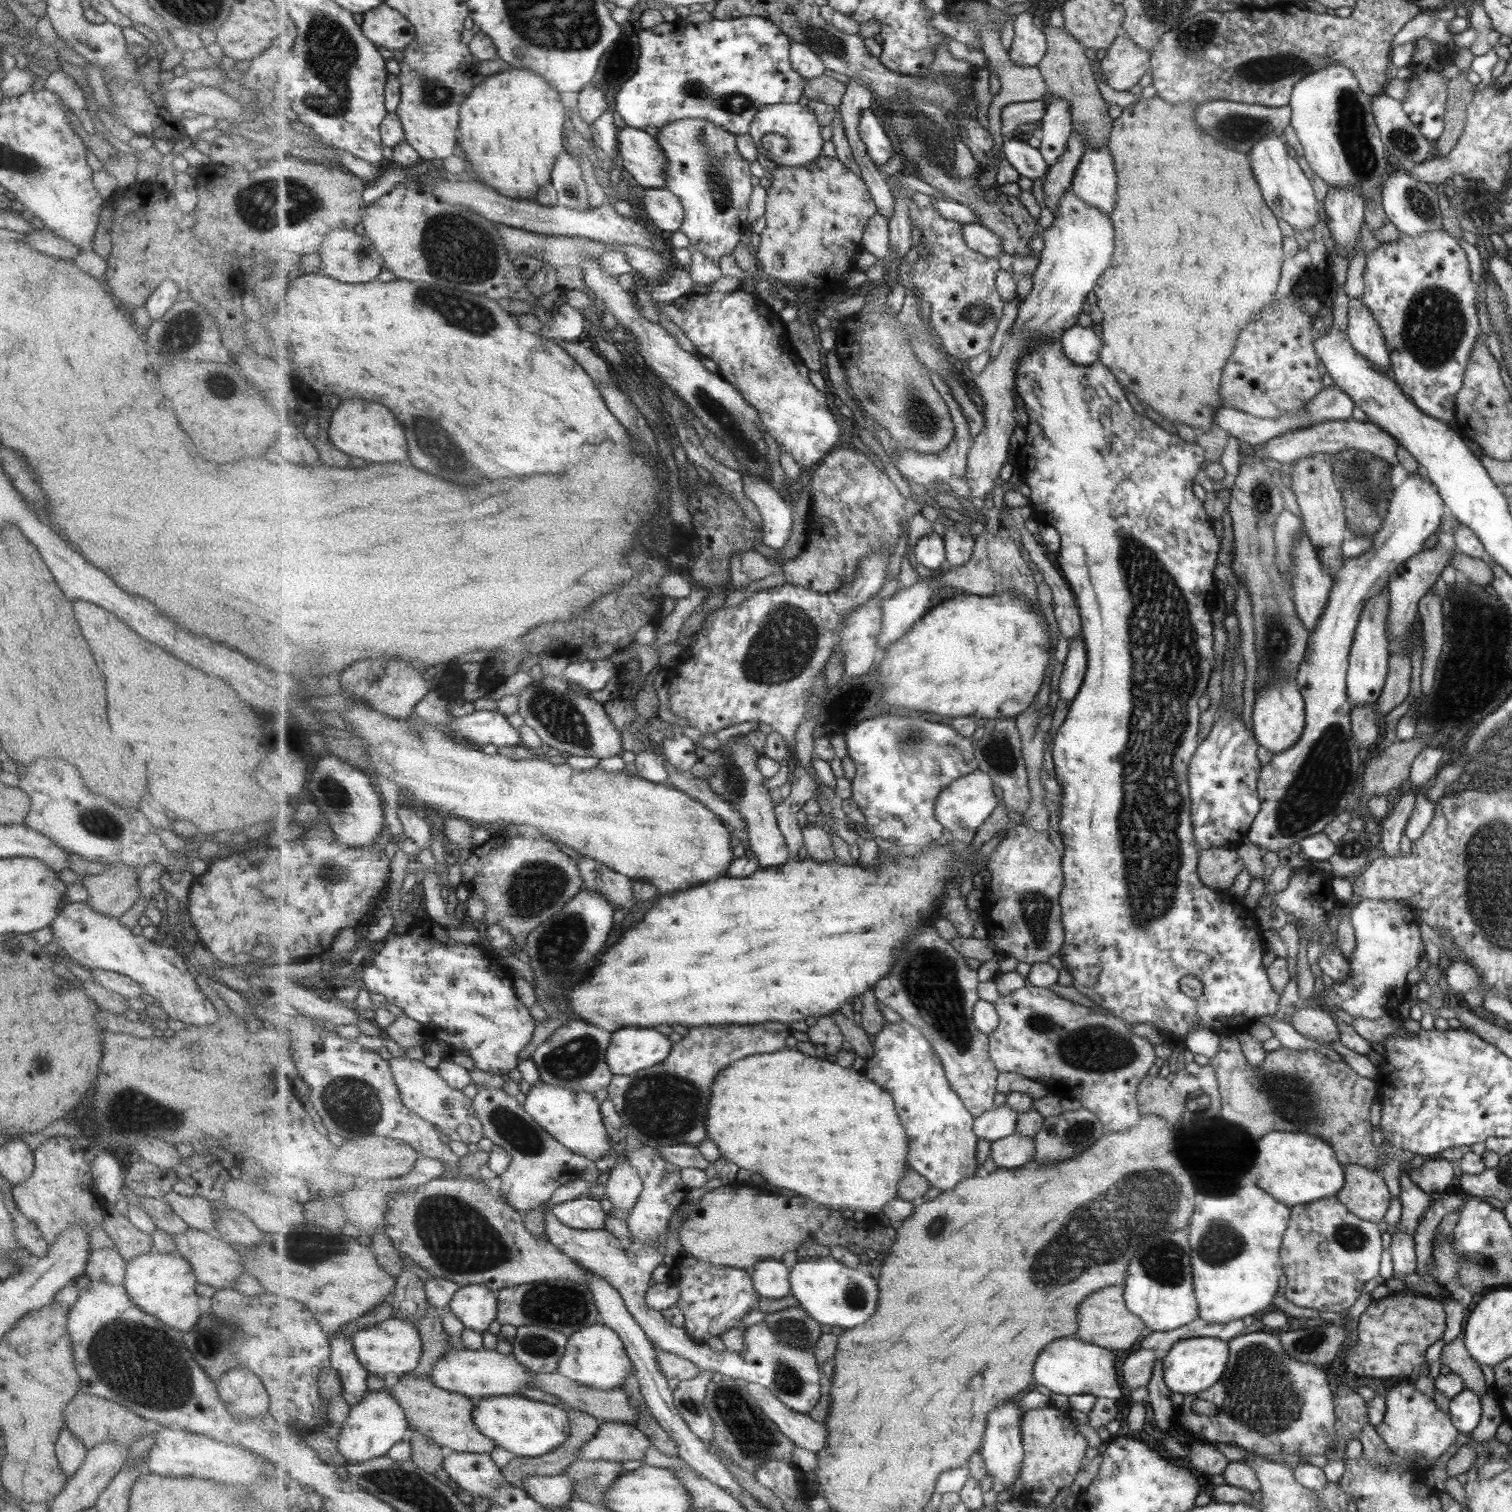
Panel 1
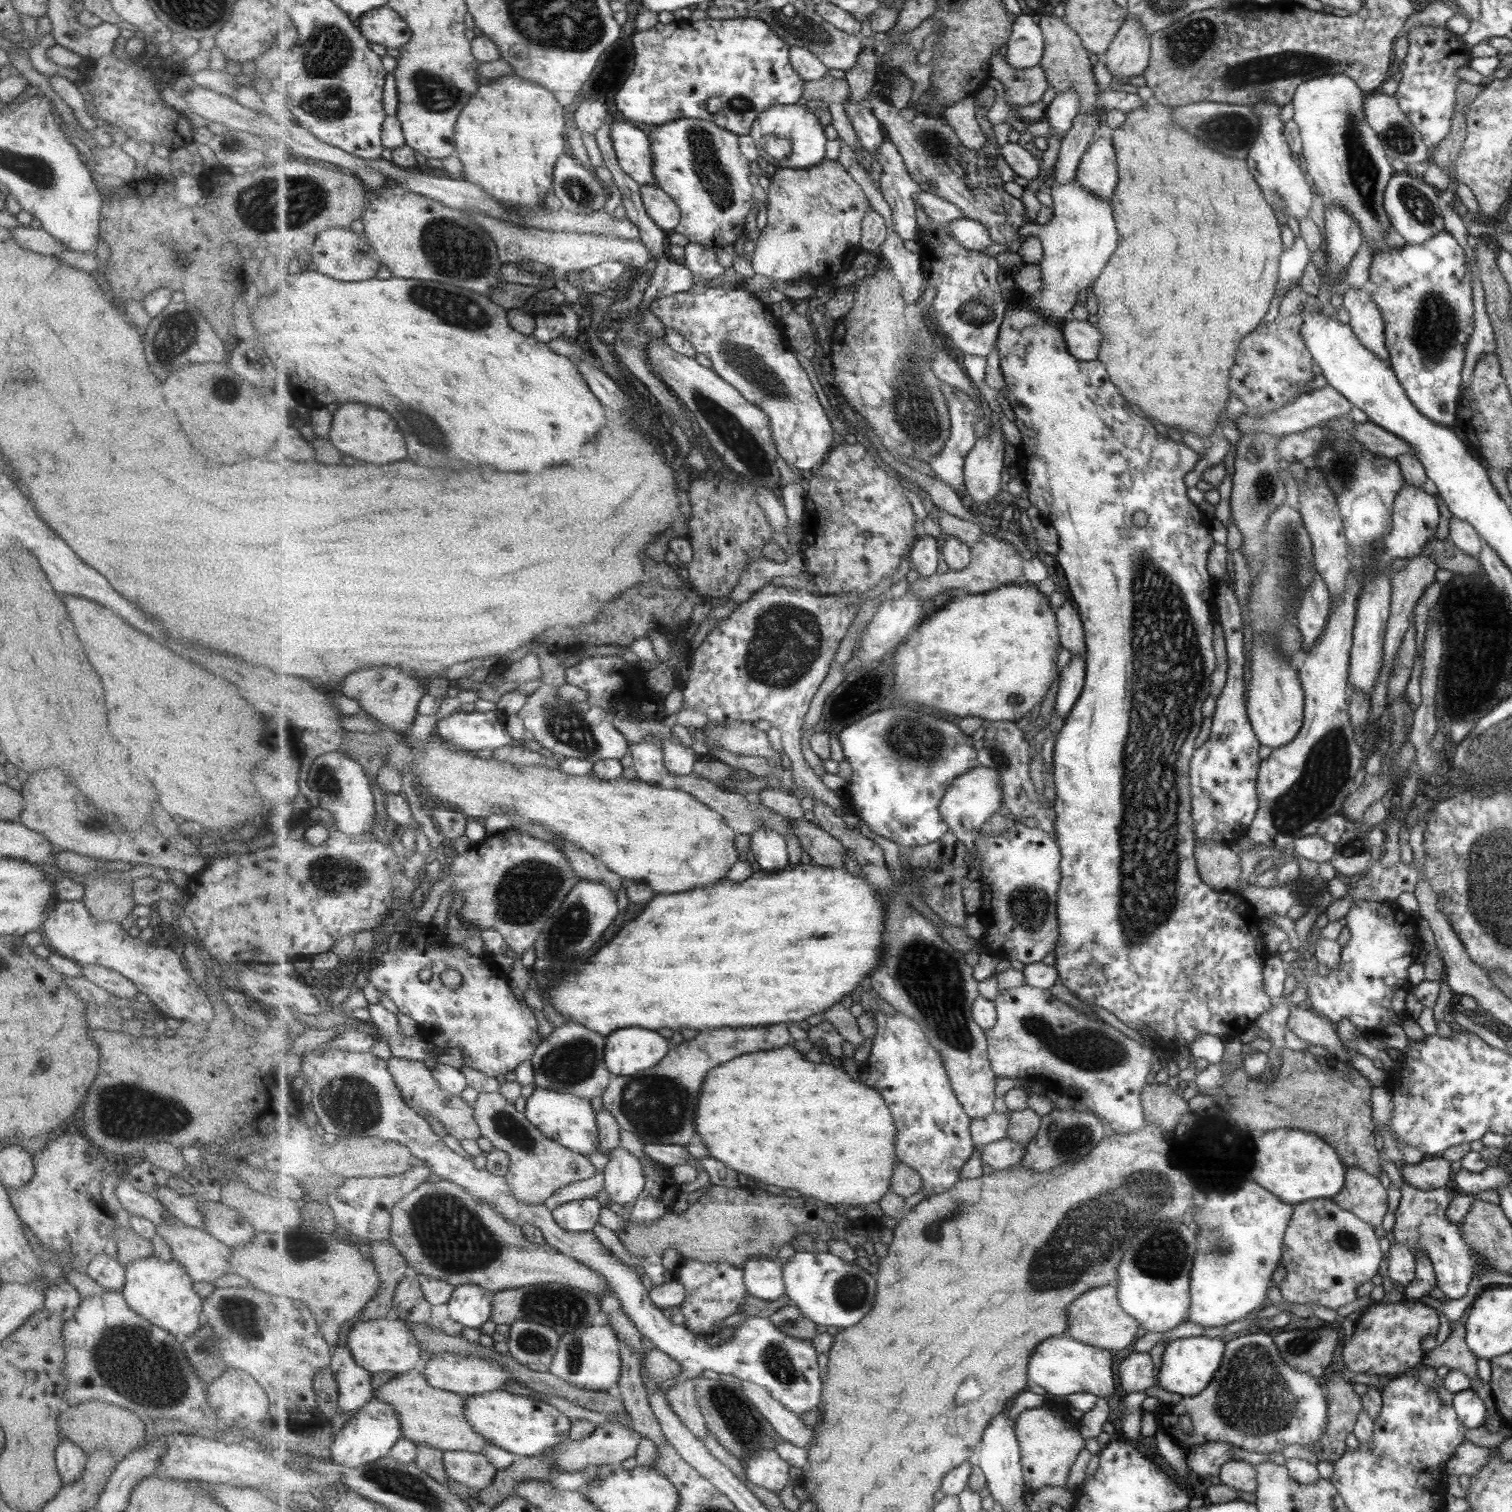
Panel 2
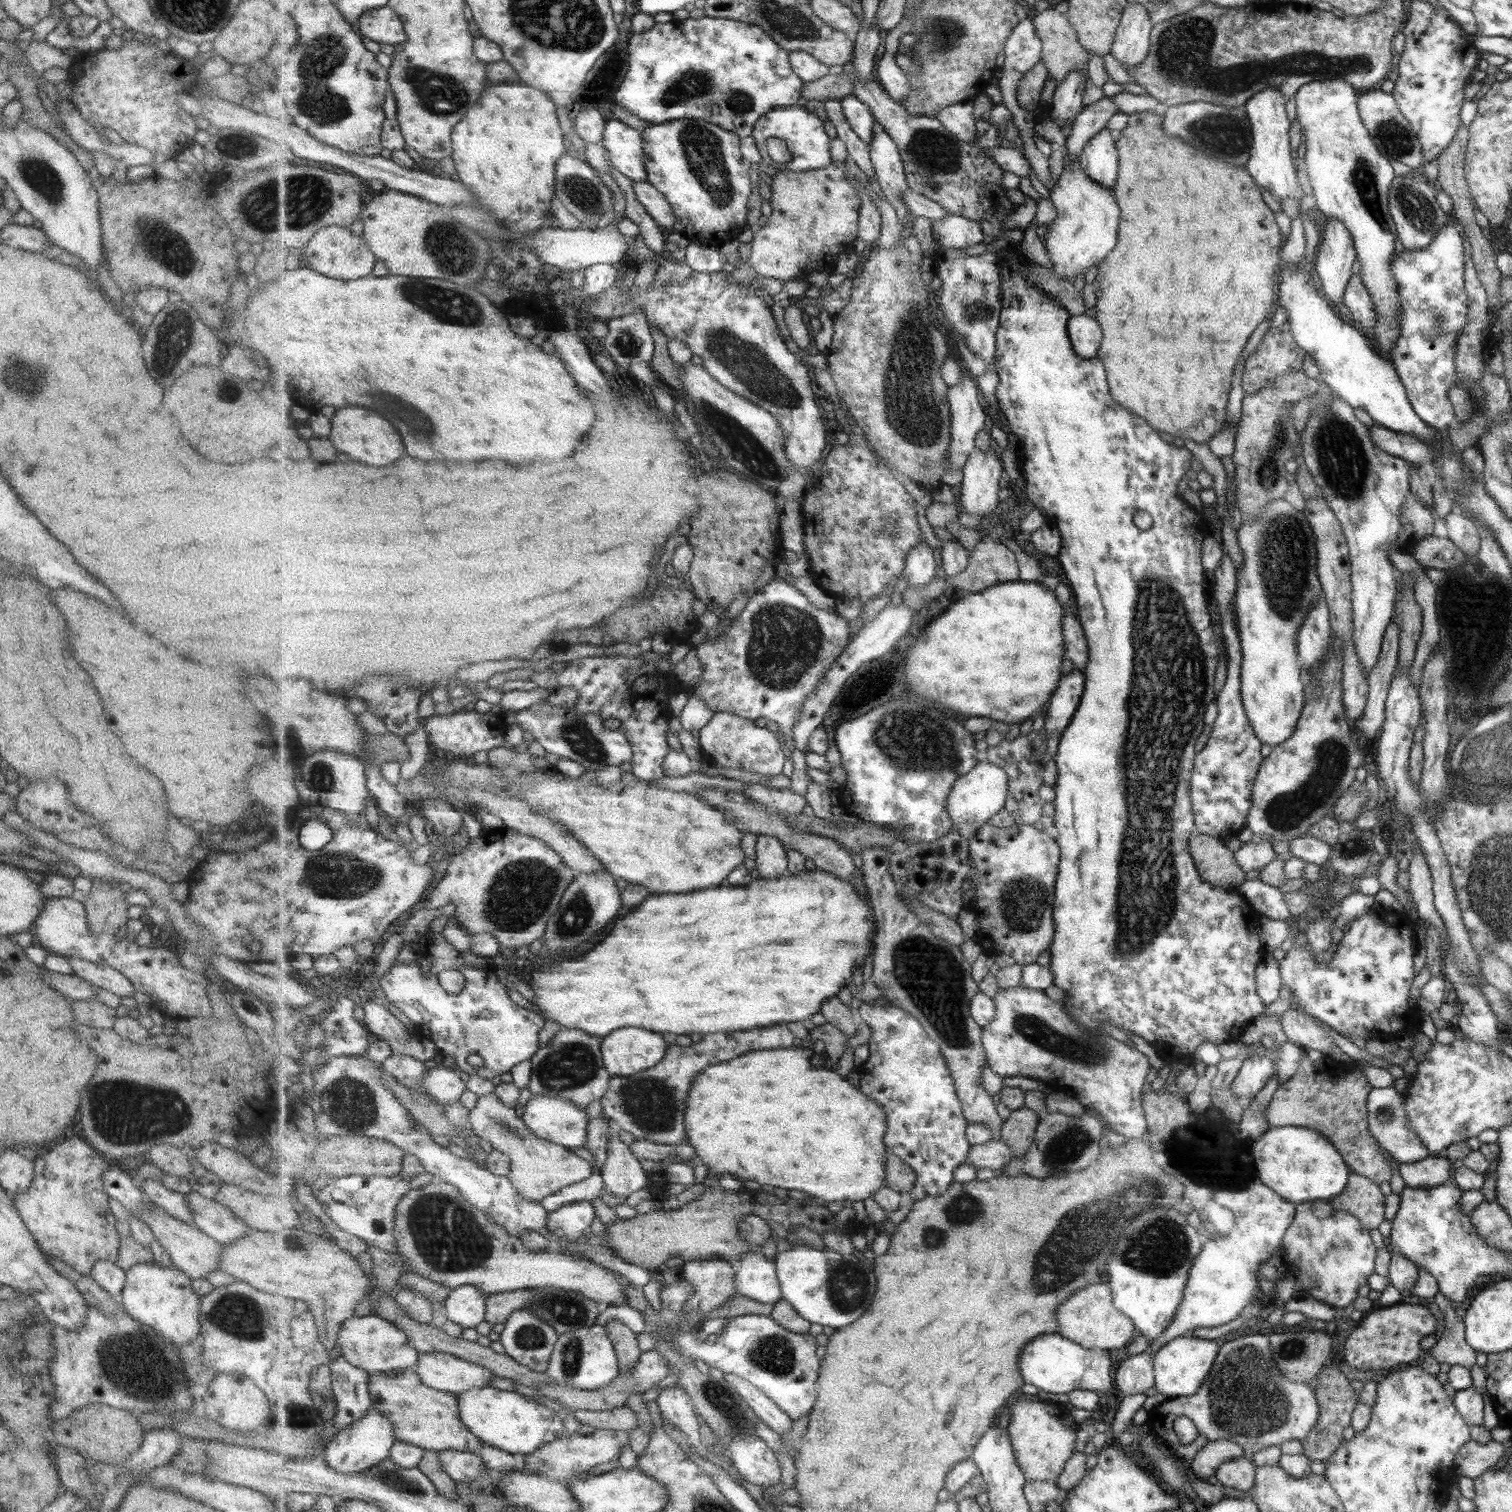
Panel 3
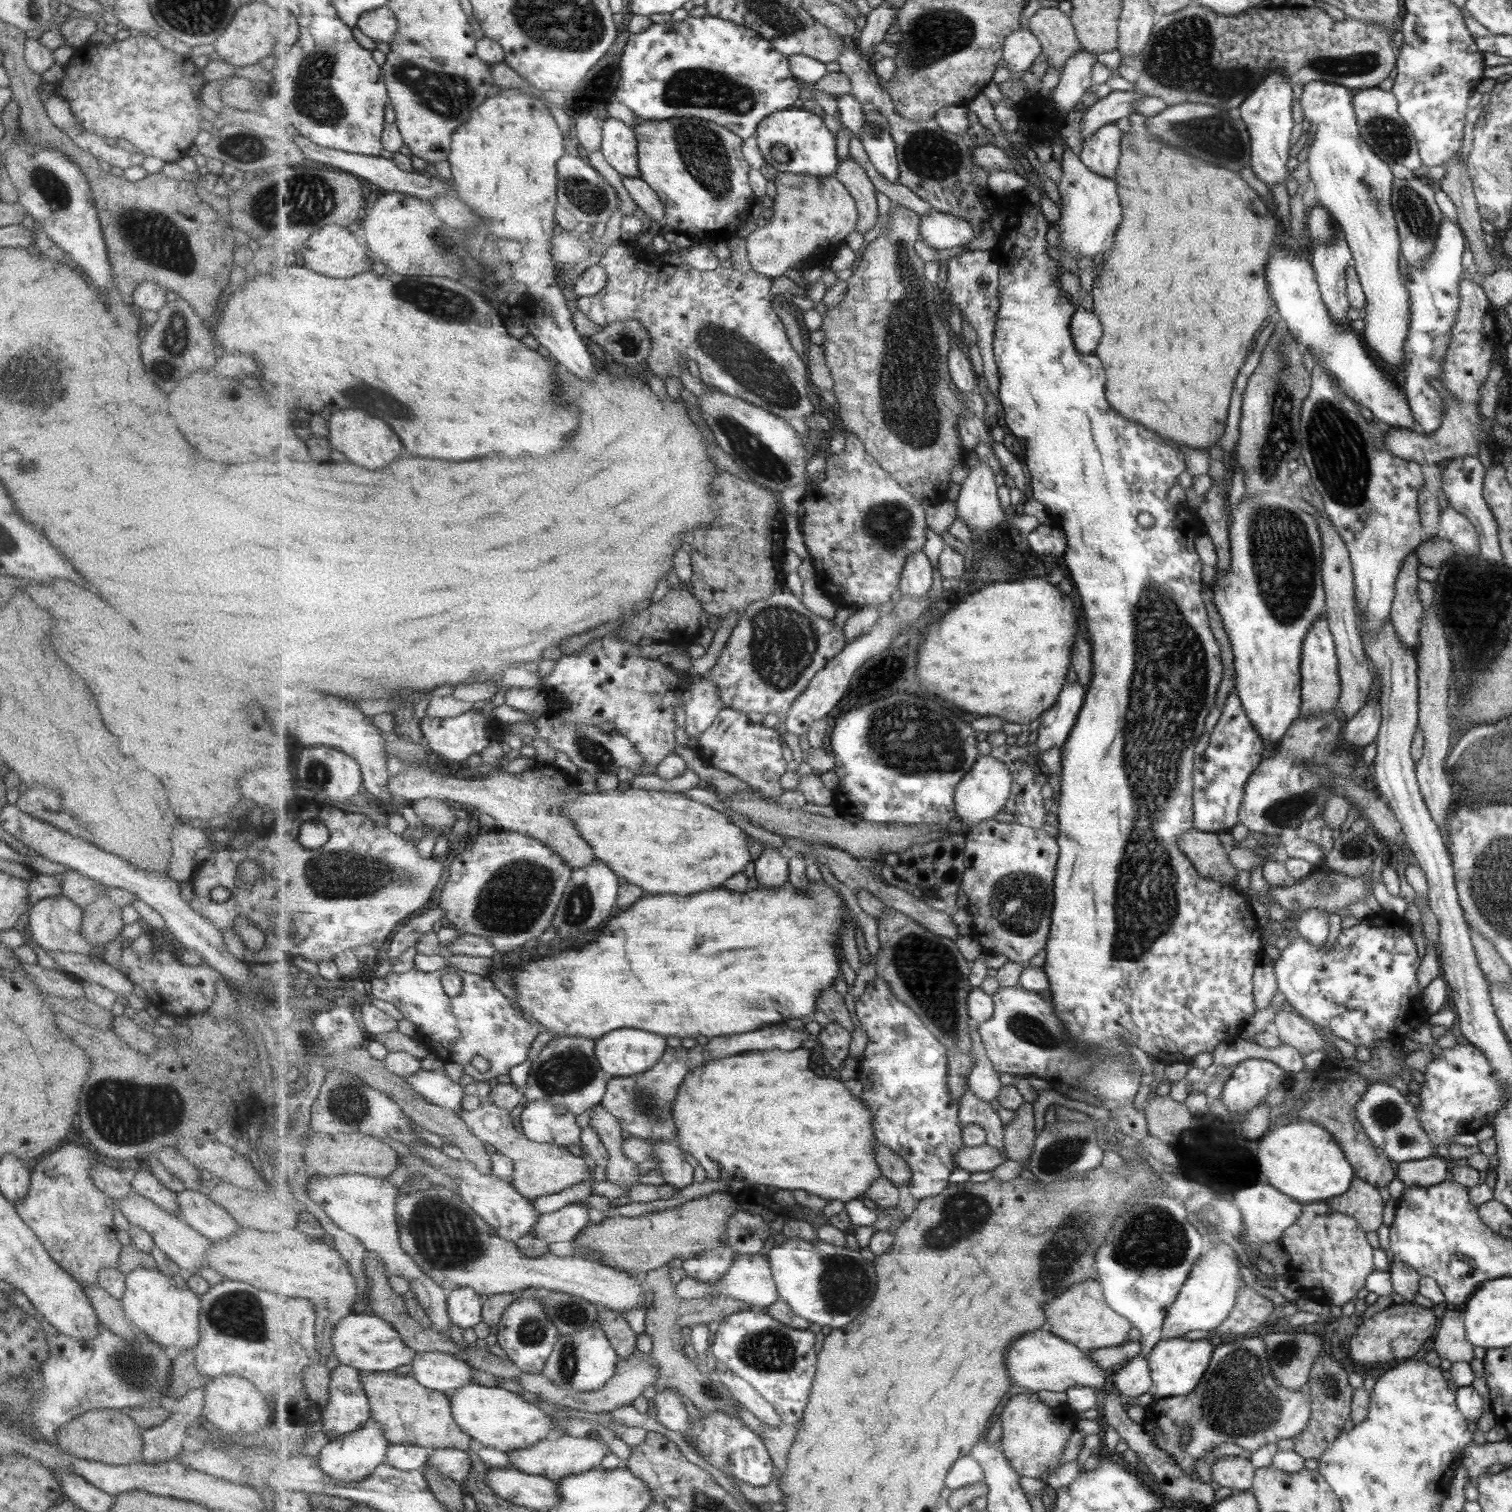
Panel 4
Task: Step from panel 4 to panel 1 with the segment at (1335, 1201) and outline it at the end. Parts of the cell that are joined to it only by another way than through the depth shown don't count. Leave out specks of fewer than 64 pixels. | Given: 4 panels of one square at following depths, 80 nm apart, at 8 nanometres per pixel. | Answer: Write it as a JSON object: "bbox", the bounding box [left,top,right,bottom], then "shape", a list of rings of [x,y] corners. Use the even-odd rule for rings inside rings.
{"bbox":[1335,1164,1389,1224],"shape":[[[1347,1164],[1343,1168],[1344,1187],[1336,1193],[1335,1199],[1361,1220],[1373,1224],[1381,1222],[1389,1204],[1389,1192],[1383,1180],[1357,1164]]]}

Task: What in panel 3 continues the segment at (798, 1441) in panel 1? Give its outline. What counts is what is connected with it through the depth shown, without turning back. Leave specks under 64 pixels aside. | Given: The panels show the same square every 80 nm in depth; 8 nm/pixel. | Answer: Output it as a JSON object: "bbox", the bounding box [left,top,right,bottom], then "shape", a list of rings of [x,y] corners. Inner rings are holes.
{"bbox":[728,1375,793,1435],"shape":[[[731,1375],[728,1379],[733,1383],[737,1392],[754,1408],[755,1414],[770,1429],[778,1435],[791,1432],[793,1419],[777,1406],[760,1388],[752,1382],[745,1380],[742,1376]]]}

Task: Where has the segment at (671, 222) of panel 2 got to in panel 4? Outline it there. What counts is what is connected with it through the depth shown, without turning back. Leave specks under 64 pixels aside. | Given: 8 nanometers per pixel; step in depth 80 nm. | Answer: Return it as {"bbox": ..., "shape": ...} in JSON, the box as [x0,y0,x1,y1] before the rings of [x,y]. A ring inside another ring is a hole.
{"bbox":[623,177,665,222],"shape":[[[623,177],[623,187],[627,189],[633,201],[647,216],[665,222],[665,205],[659,199],[659,194],[649,187],[642,178]]]}

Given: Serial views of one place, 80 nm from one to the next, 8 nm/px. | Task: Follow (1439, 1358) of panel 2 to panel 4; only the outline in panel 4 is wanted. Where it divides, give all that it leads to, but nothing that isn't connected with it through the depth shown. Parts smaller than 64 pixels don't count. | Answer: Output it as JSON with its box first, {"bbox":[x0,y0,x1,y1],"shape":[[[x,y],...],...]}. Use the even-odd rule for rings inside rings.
{"bbox":[1432,1307,1474,1363],"shape":[[[1448,1307],[1442,1315],[1441,1324],[1439,1324],[1439,1329],[1437,1330],[1437,1334],[1435,1334],[1432,1349],[1437,1351],[1440,1359],[1446,1358],[1451,1363],[1455,1361],[1465,1361],[1469,1363],[1473,1358],[1473,1347],[1474,1346],[1466,1339],[1464,1324],[1459,1308]]]}

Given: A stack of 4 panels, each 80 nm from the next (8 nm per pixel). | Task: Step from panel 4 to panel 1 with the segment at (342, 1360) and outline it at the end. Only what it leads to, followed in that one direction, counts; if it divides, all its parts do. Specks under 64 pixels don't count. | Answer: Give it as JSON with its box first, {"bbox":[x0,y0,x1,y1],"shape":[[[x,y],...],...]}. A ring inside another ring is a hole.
{"bbox":[352,1316,424,1377],"shape":[[[394,1316],[378,1325],[356,1329],[352,1336],[352,1343],[361,1364],[369,1372],[379,1376],[393,1373],[403,1377],[407,1373],[414,1372],[424,1355],[424,1341],[417,1325]]]}

